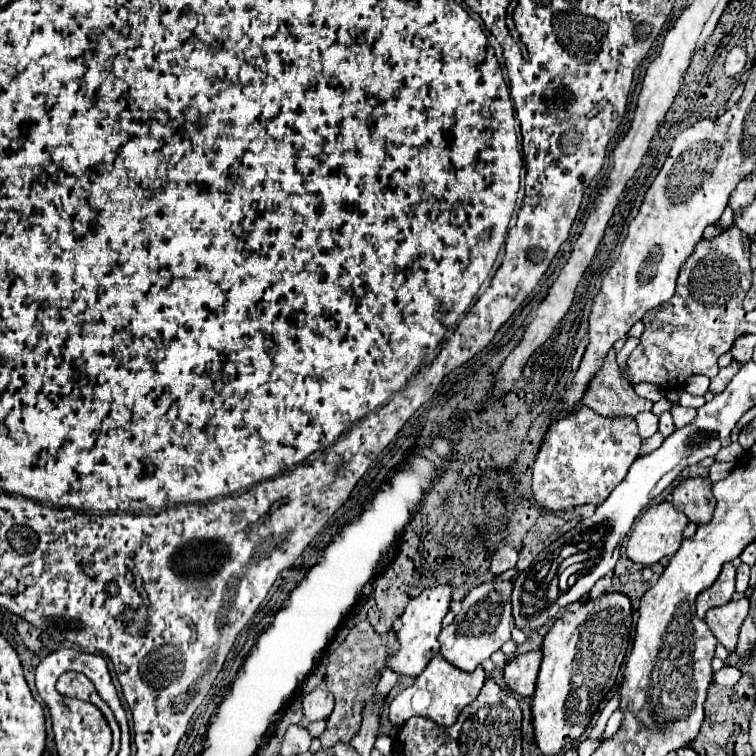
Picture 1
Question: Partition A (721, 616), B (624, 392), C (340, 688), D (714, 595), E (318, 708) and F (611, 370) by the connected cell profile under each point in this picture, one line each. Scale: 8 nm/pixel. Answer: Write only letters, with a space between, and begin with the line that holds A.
A
B F
C
D
E

